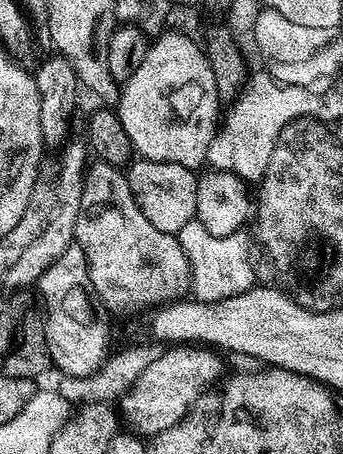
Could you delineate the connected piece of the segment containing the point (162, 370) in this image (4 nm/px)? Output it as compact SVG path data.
M171 346L163 351L161 358L157 358L155 362L139 378L137 378L131 389L128 390L121 399L122 415L127 415L127 420L132 429L136 433L142 434L147 438L154 438L160 432L169 430L173 426L177 426L182 420L188 419L192 415L191 407L198 402L203 396L203 391L210 384L215 384L219 379L222 381L223 376L223 360L218 351L212 350L207 346Z

